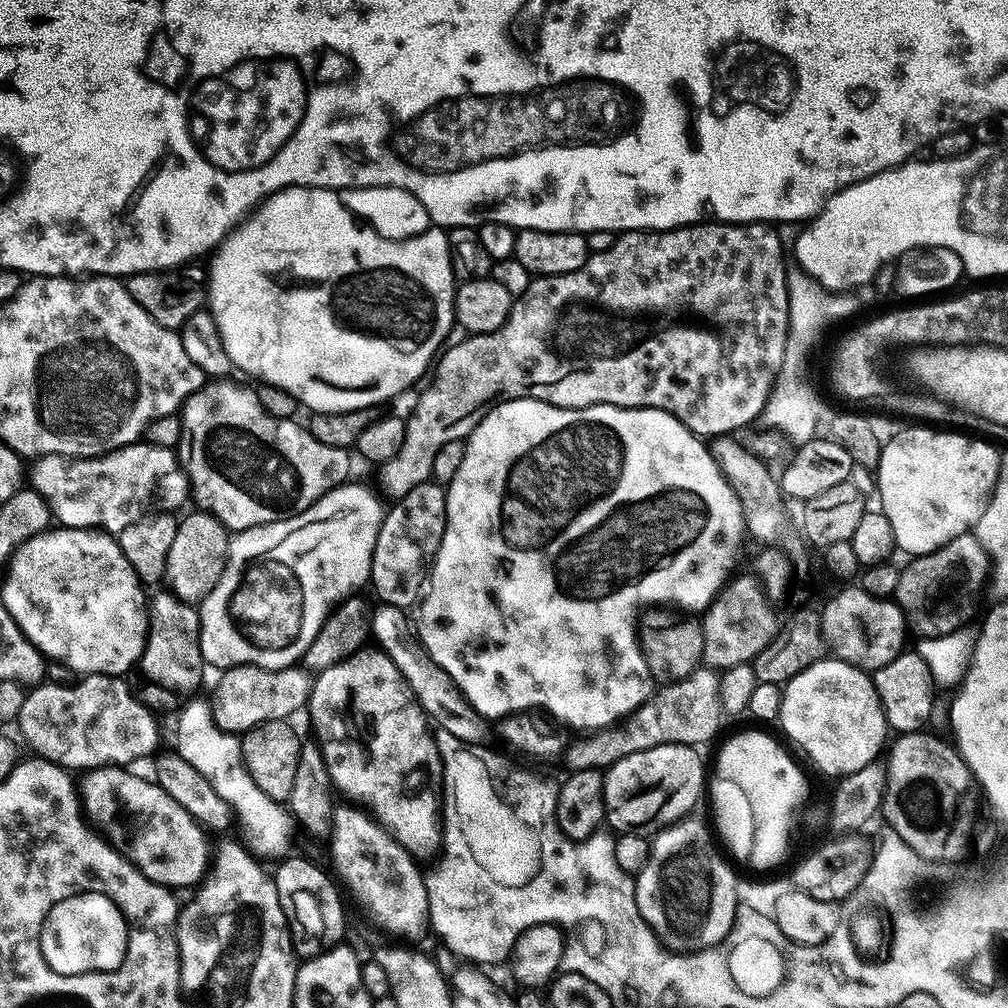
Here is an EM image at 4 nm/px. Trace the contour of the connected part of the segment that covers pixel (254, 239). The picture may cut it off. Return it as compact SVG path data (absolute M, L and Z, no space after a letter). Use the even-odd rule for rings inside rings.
M282 188L279 192L273 192L267 197L249 215L247 218L240 220L238 224L220 241L218 247L211 253L212 265L208 268L208 292L206 288L206 308L212 313L214 322L218 326L218 334L222 338L222 346L226 350L226 354L232 359L232 368L238 370L241 368L248 376L257 376L257 381L273 384L282 390L286 390L286 394L290 394L301 405L304 404L309 408L309 413L317 412L349 412L350 410L358 410L359 408L370 408L380 406L383 400L392 400L399 392L404 392L424 371L429 371L430 365L437 359L438 353L444 348L444 340L448 337L448 332L454 323L454 313L452 303L456 297L456 285L458 283L456 275L452 272L452 252L448 248L448 232L439 226L431 226L417 236L406 237L404 240L395 240L394 238L383 237L367 223L361 222L353 213L346 208L339 200L339 191L330 188Z

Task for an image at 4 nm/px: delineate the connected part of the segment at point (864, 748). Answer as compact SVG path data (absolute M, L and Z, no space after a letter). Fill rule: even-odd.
M821 658L782 688L778 724L816 763L820 772L841 778L854 774L880 755L890 729L871 675L835 658Z

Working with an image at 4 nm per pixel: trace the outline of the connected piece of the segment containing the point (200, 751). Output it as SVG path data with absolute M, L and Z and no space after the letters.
M197 698L187 701L188 704L180 712L176 720L175 751L186 760L202 776L218 794L218 798L231 807L231 815L235 823L240 823L244 831L243 843L248 851L257 857L276 856L284 858L289 855L288 843L292 840L294 824L283 803L272 800L258 786L254 786L254 778L244 769L244 759L240 749L241 737L224 732L212 718L212 709Z

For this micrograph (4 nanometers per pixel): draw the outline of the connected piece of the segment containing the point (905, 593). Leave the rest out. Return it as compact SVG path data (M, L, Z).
M965 534L954 538L948 544L943 544L938 550L928 552L925 556L917 556L907 561L909 564L899 569L897 588L894 593L894 603L904 612L907 627L917 632L917 637L931 638L933 636L948 636L957 631L961 625L960 612L968 616L972 612L972 603L976 600L978 588L989 577L990 561L984 547L975 535Z

